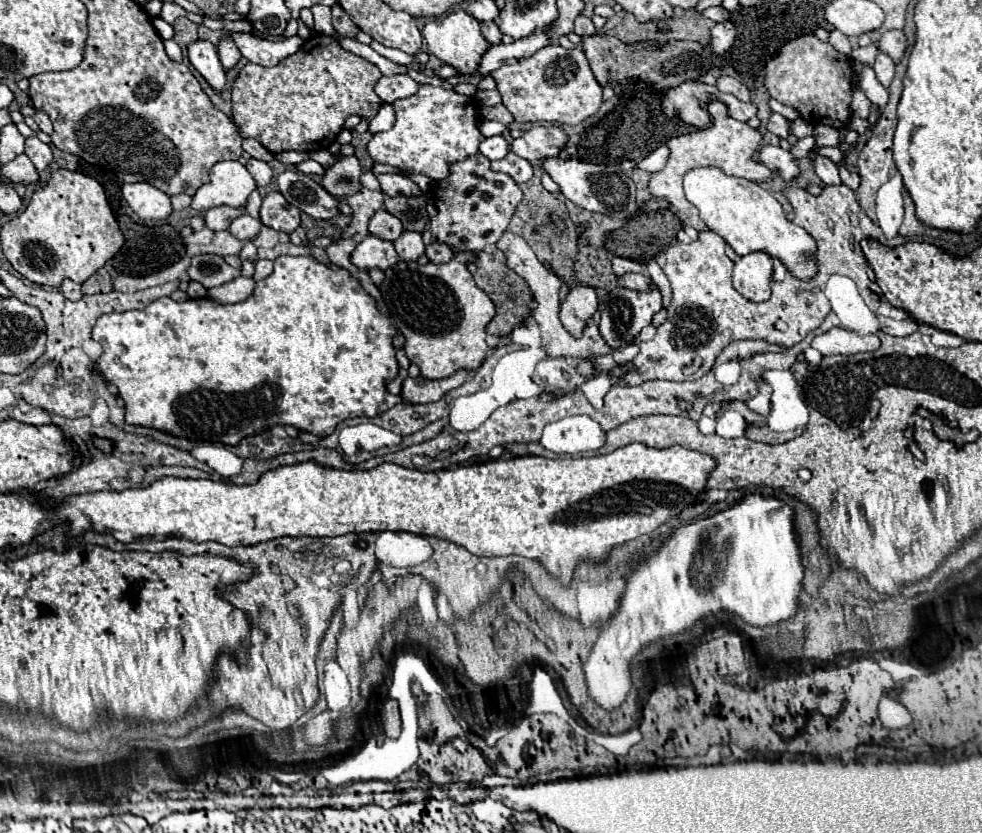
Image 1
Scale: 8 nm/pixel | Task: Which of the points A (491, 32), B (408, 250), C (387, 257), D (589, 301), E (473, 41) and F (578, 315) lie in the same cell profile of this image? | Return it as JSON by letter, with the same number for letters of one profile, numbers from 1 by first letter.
{"A":1,"B":2,"C":3,"D":4,"E":5,"F":4}

